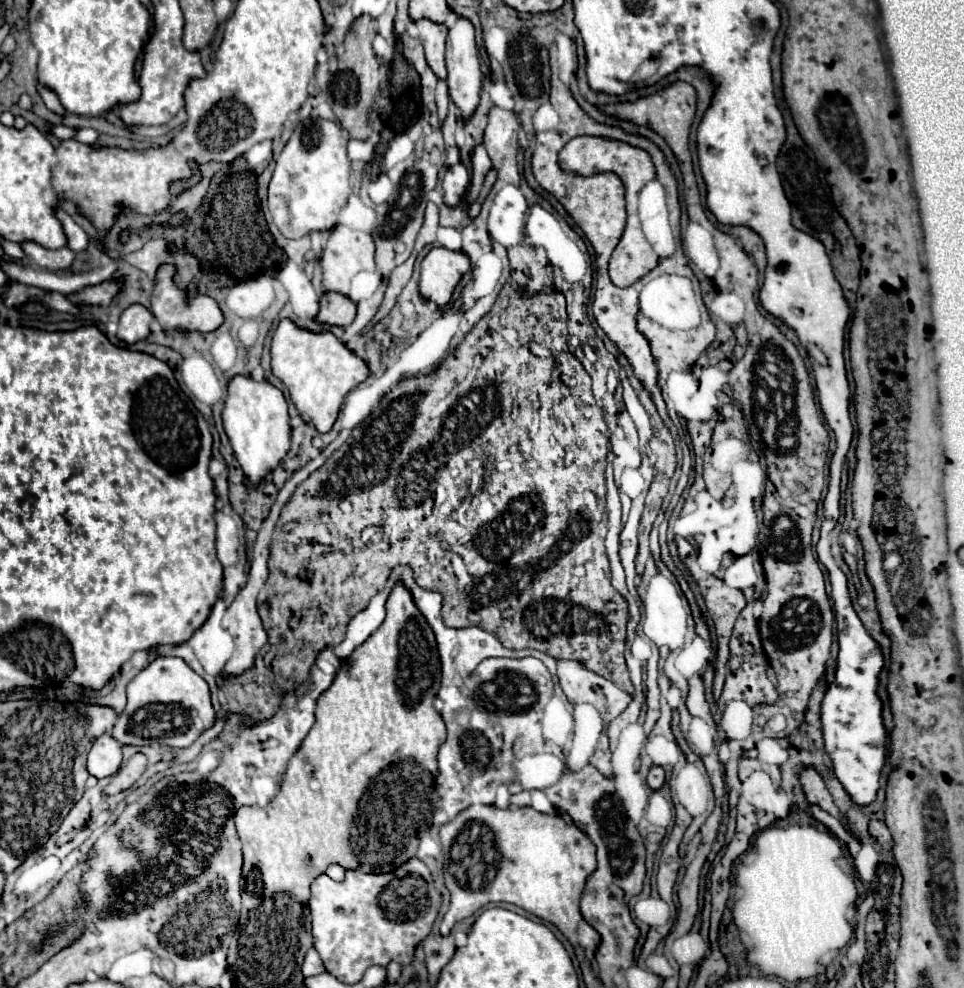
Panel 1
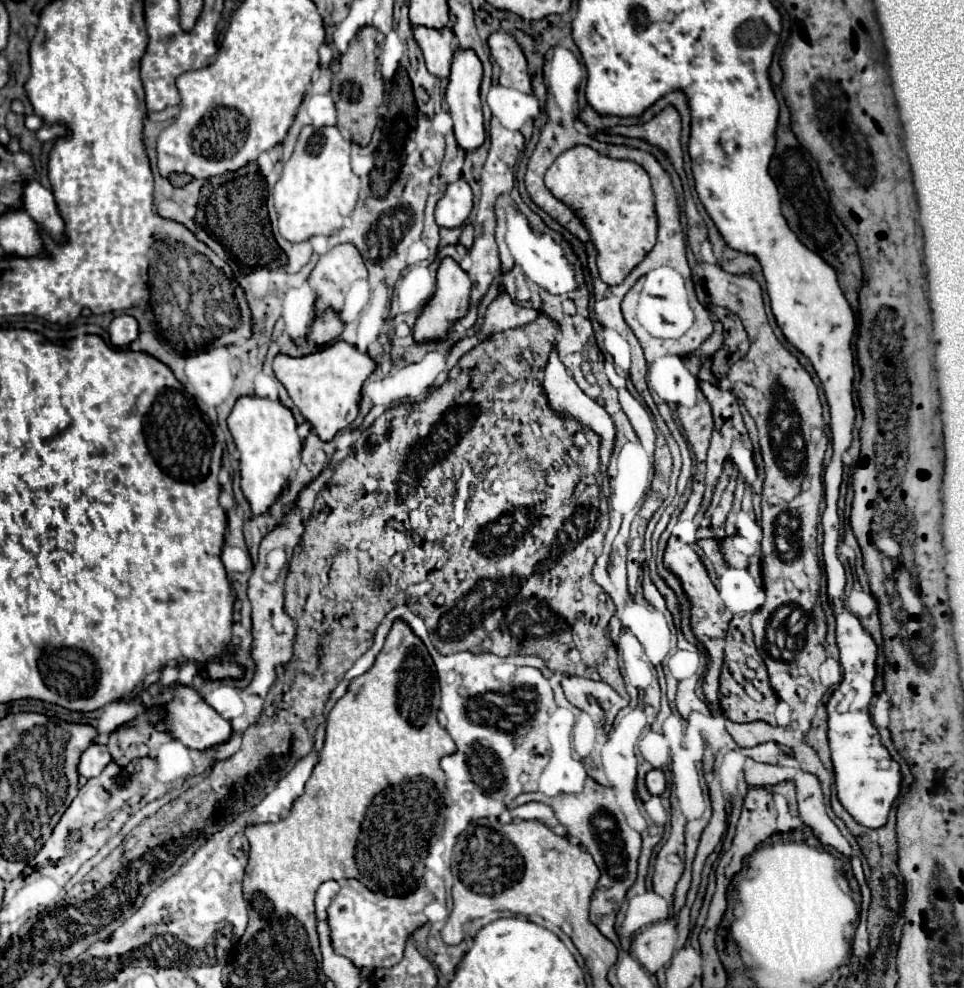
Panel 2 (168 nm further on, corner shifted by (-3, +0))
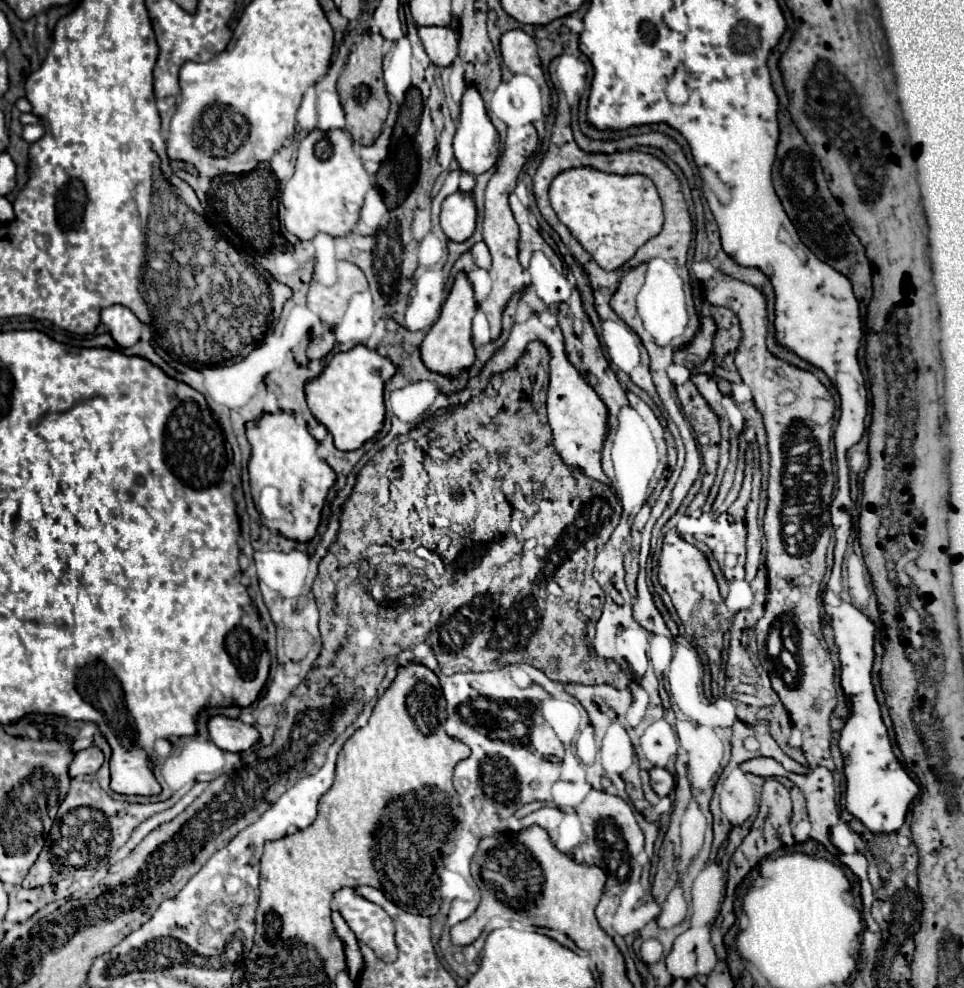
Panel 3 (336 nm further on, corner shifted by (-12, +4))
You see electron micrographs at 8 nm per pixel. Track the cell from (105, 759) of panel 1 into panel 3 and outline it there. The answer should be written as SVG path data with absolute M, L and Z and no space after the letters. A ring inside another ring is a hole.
M88 747L74 755L72 765L68 767L68 775L70 775L70 779L80 777L80 775L94 775L102 763L104 763L102 751L96 747Z

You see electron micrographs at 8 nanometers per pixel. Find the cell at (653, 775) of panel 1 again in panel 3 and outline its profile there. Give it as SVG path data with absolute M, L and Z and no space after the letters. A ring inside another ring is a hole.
M654 767L654 769L650 769L650 785L658 797L666 797L674 789L674 777L666 769Z

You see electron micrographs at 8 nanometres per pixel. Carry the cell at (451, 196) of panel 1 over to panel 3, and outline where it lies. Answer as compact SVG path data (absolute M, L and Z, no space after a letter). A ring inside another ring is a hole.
M452 193L442 203L440 227L450 241L466 241L472 237L476 227L476 205L474 199L466 193Z

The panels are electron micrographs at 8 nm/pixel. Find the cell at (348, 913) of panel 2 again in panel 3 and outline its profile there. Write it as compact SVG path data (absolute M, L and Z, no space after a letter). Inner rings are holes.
M350 887L336 891L334 905L354 935L376 951L376 957L386 963L396 961L398 949L394 943L394 923L384 909L356 895Z

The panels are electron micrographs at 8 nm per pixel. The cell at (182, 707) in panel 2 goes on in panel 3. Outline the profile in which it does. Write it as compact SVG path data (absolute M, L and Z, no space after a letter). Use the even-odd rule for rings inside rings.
M216 715L208 721L210 739L224 751L244 753L260 743L260 733L252 725L244 725L238 719L228 719L224 715Z

